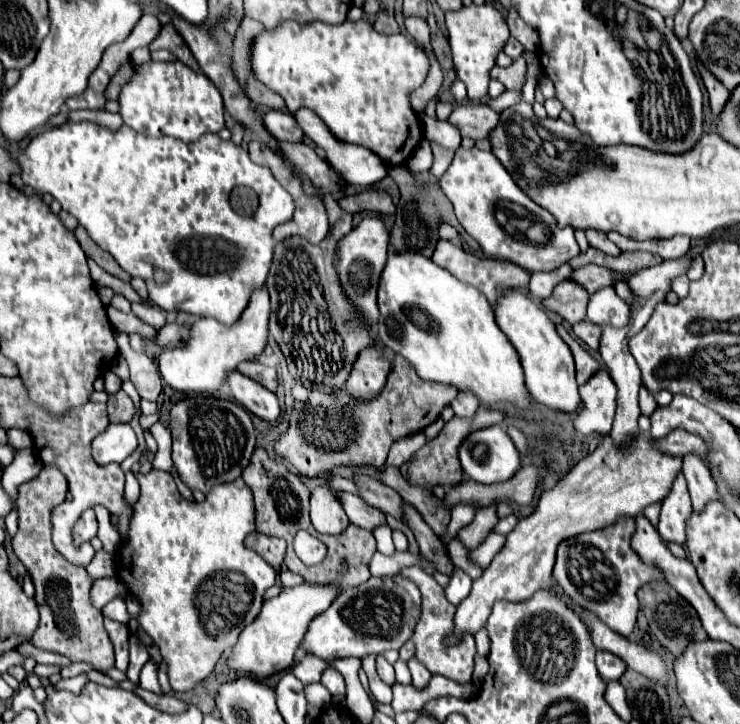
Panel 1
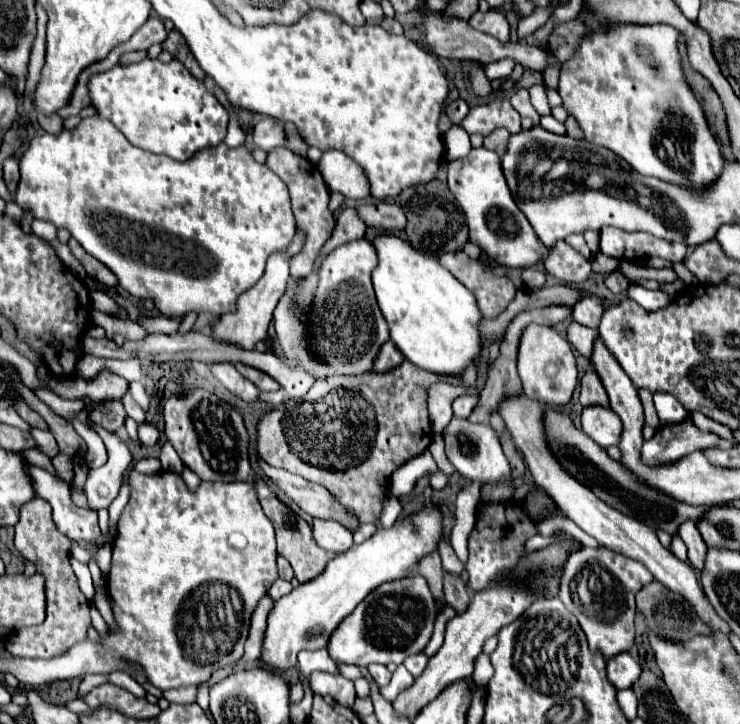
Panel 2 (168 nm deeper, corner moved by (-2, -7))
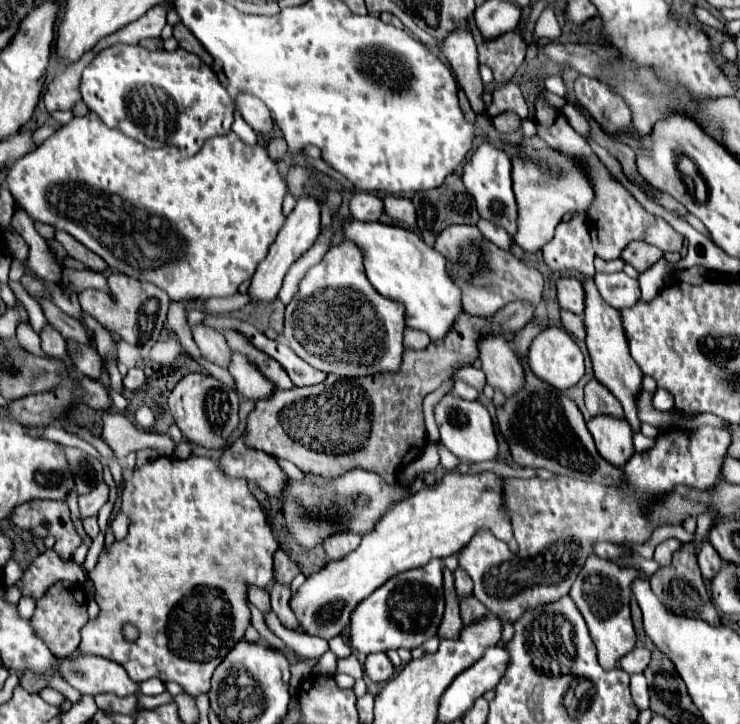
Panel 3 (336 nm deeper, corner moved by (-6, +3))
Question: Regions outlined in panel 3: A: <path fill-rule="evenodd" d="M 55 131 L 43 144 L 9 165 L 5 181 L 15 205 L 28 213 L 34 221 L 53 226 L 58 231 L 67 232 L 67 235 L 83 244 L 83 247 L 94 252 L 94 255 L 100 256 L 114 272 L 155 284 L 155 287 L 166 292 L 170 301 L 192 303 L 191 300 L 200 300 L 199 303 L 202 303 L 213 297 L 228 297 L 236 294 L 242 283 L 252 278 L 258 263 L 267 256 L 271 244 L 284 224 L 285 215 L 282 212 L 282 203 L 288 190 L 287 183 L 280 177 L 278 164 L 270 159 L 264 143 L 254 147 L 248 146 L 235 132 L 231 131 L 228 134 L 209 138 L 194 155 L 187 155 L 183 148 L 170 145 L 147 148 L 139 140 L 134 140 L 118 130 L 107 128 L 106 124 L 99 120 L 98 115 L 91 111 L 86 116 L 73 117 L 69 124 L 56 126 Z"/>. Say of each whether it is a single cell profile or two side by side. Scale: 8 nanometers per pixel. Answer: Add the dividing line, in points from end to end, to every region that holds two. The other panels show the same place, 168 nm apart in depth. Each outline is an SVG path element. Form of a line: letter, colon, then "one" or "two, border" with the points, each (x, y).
A: one

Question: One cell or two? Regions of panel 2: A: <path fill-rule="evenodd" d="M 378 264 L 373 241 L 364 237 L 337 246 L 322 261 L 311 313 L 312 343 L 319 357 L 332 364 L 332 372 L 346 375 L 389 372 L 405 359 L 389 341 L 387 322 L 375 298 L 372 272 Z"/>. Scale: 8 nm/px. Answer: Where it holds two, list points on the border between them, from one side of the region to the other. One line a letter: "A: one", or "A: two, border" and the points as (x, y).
A: two, border (388, 341), (379, 348), (373, 359), (371, 370)

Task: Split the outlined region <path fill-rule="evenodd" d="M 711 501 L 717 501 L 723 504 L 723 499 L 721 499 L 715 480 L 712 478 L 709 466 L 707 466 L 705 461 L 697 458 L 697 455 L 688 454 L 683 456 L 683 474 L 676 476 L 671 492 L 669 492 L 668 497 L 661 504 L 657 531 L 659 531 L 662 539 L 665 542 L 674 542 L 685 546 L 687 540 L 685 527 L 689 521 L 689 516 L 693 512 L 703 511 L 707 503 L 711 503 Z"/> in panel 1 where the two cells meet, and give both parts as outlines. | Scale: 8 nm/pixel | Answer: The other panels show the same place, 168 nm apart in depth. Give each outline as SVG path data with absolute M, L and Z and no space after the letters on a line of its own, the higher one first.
M697 455L683 456L683 475L687 482L693 512L703 511L711 501L723 504L709 466L697 458Z
M678 474L671 492L661 504L657 531L665 542L685 546L687 531L685 527L693 513L687 482L683 474Z

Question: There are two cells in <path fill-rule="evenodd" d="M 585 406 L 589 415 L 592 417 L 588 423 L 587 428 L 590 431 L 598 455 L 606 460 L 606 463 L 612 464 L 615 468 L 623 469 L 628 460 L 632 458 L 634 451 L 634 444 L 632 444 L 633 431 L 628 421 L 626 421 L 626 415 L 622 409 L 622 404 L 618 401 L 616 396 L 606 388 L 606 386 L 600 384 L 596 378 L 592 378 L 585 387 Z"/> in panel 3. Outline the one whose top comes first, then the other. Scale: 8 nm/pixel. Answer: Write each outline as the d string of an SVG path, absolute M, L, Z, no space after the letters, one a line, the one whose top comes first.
M592 378L585 387L585 406L591 417L613 416L615 419L625 420L626 415L622 409L622 404L616 396L600 384L596 378Z
M595 416L588 421L587 428L594 439L598 455L615 468L623 469L635 454L632 427L626 419Z

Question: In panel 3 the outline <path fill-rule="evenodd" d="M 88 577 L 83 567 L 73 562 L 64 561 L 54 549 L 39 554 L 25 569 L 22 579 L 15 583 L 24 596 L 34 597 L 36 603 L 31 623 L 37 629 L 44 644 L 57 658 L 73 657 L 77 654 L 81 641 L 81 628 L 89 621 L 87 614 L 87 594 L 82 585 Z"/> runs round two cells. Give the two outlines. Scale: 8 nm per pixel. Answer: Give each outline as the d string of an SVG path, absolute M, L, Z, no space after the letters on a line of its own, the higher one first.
M54 549L39 554L25 569L22 579L15 583L24 596L34 597L38 601L41 596L56 582L70 581L83 585L88 577L83 567L73 562L64 561Z
M59 581L48 588L37 601L31 623L53 656L63 658L77 654L81 641L81 628L89 621L87 600L87 594L81 585L70 581Z

